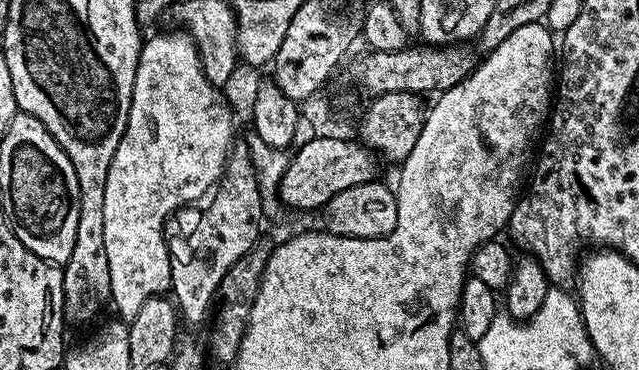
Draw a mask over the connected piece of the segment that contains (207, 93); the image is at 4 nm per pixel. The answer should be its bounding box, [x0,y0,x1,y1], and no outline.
[104,34,236,319]

